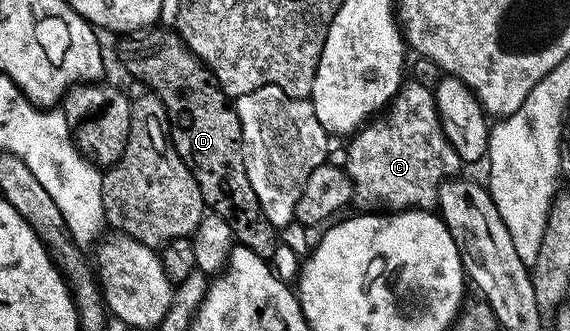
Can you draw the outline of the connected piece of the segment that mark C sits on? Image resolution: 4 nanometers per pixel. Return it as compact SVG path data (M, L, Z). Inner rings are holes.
M408 79L399 93L387 105L378 118L363 125L350 137L347 148L345 171L351 179L353 204L356 209L375 214L380 210L431 210L436 207L439 198L439 186L444 180L454 177L461 161L458 151L447 140L439 121L439 107L435 105L432 89Z

